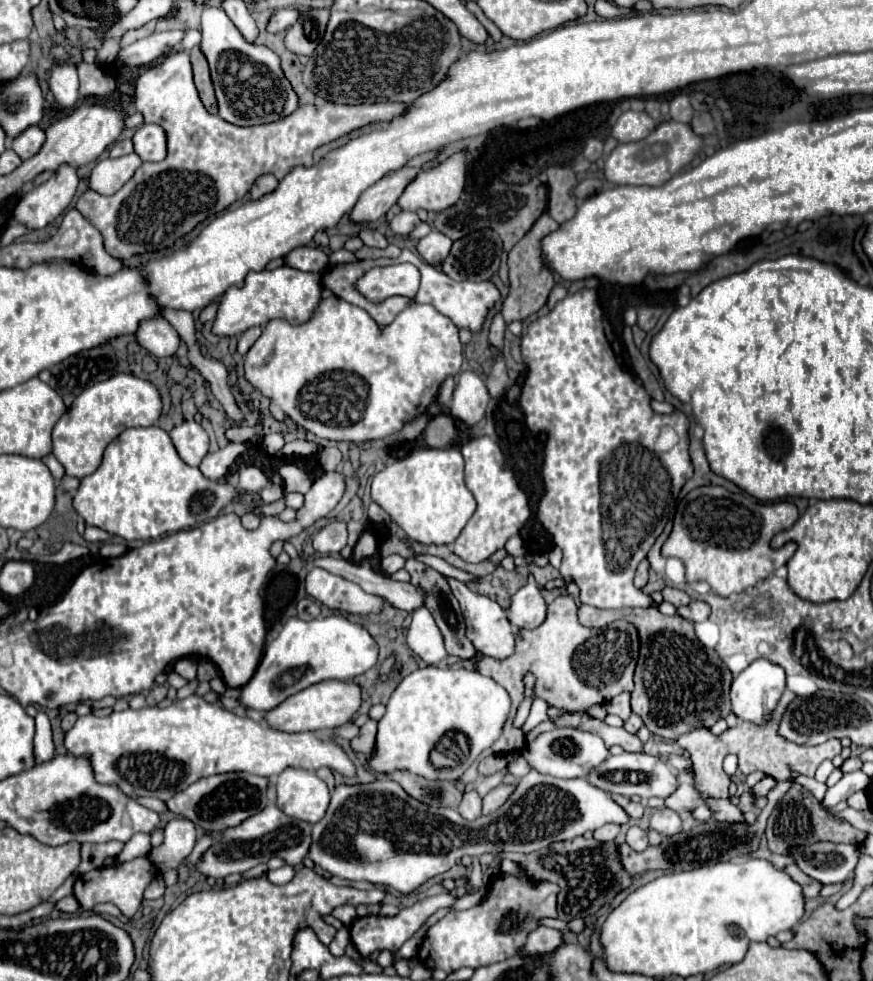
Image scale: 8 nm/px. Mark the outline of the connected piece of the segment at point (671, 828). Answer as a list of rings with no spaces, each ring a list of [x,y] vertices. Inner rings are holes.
[[[657,809],[651,817],[651,829],[663,833],[663,835],[675,835],[681,831],[681,817],[671,809]]]

